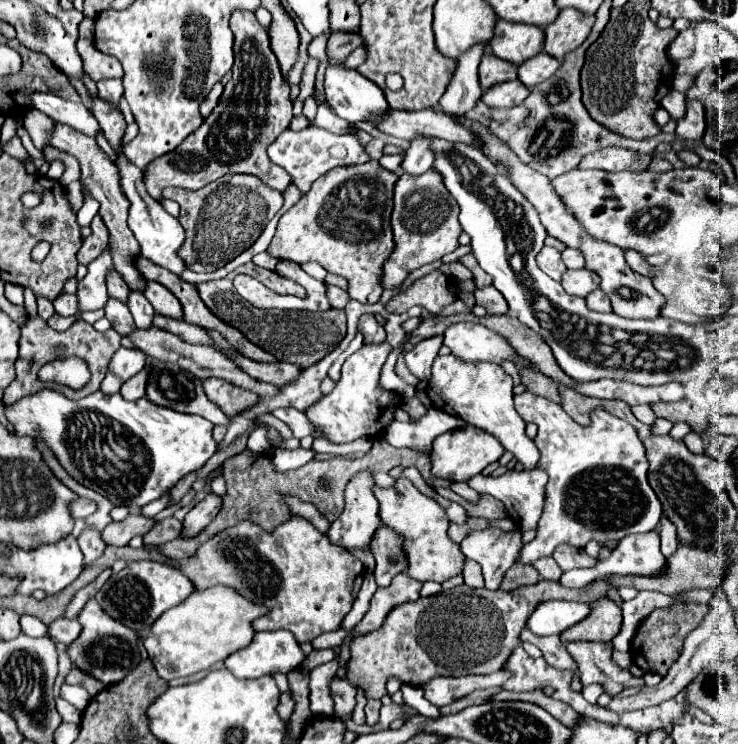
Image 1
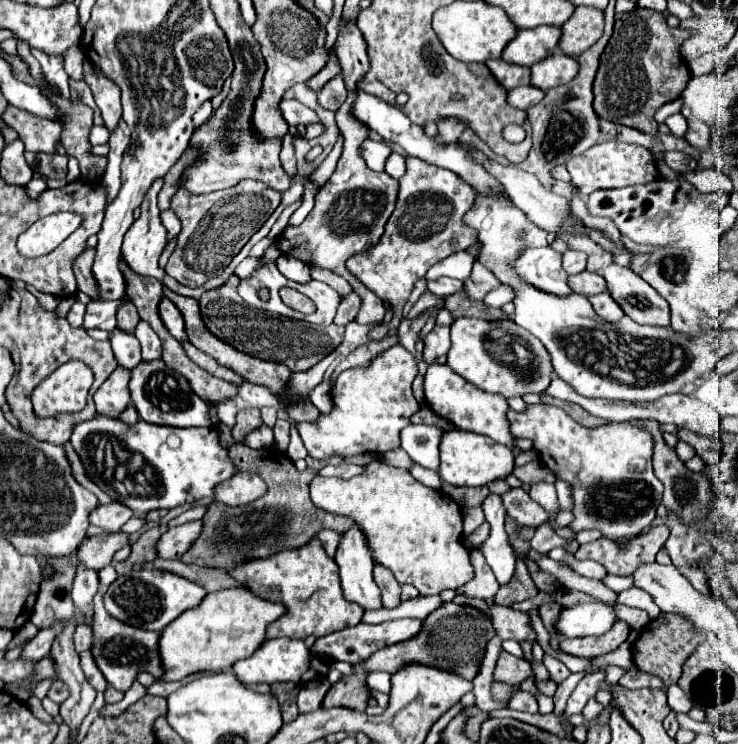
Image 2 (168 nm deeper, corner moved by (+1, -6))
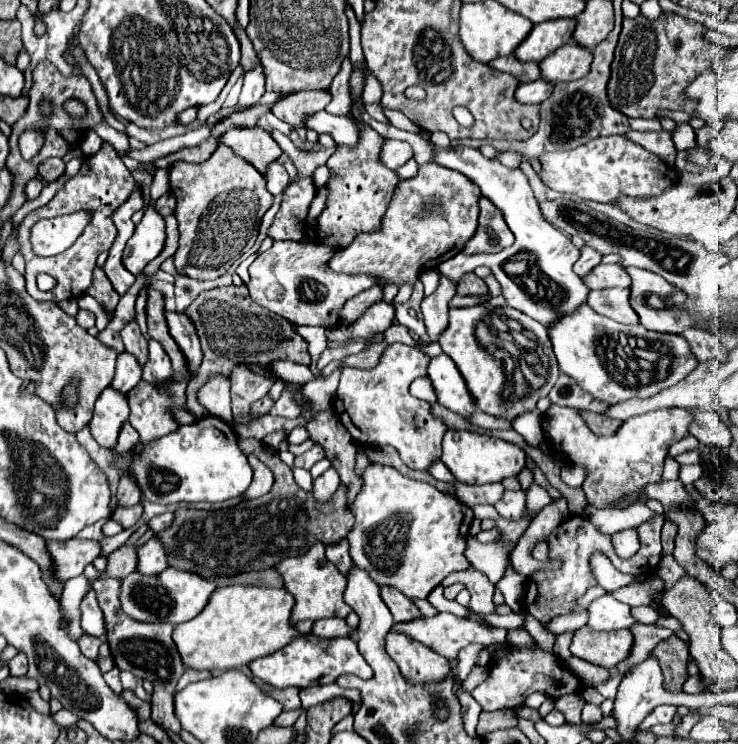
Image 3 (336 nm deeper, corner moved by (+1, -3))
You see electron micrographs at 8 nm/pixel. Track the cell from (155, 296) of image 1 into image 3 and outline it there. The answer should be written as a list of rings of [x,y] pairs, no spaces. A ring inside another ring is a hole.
[[[166,313],[166,319],[168,319],[172,339],[178,343],[180,351],[184,353],[190,377],[194,377],[202,363],[202,349],[200,349],[196,329],[192,327],[192,321],[184,313]]]

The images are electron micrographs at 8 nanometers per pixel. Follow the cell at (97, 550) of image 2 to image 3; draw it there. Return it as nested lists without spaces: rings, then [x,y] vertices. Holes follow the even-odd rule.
[[[76,537],[68,541],[48,541],[48,555],[54,563],[54,575],[60,581],[82,575],[84,567],[92,563],[98,557],[98,553],[98,541],[82,541]]]

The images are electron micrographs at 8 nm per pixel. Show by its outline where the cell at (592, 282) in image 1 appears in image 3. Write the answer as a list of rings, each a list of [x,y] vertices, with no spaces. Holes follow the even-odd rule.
[[[620,263],[614,265],[598,265],[590,275],[584,277],[586,285],[592,289],[606,289],[606,287],[630,287],[632,279],[628,279],[628,273]]]

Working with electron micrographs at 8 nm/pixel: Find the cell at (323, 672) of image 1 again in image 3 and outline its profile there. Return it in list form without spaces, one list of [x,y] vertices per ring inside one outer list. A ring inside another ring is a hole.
[[[294,709],[294,711],[284,711],[280,717],[276,717],[274,725],[278,725],[278,727],[290,727],[290,725],[294,725],[294,721],[298,719],[298,715],[300,715],[300,709]]]

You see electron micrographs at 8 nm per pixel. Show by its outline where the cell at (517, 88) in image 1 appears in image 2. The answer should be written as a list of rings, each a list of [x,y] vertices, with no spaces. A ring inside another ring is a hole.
[[[520,86],[508,90],[508,104],[518,110],[528,110],[530,106],[538,104],[544,98],[544,92],[534,86]]]

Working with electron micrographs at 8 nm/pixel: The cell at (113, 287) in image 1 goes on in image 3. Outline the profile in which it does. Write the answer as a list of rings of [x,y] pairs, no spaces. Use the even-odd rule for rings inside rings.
[[[136,321],[128,323],[128,325],[122,329],[122,339],[124,339],[126,351],[136,357],[136,361],[140,363],[140,367],[144,367],[144,363],[148,361],[148,341],[146,341],[146,337],[140,333]]]

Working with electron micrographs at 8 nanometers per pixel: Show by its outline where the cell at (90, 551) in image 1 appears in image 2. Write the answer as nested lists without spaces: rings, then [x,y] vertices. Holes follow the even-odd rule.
[[[86,566],[76,568],[72,600],[74,606],[86,614],[86,622],[92,618],[92,598],[98,592],[98,570],[88,570]]]

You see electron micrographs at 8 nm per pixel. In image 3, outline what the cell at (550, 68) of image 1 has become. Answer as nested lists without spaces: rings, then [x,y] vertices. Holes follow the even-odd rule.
[[[568,43],[560,49],[556,49],[552,55],[548,55],[542,63],[542,79],[548,79],[552,83],[558,81],[576,81],[584,75],[588,75],[592,63],[592,51],[586,47],[580,47],[578,43]]]

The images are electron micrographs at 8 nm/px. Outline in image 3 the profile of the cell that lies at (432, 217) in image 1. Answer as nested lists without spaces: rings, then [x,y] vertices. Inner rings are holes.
[[[436,163],[422,165],[416,177],[398,183],[380,229],[356,235],[348,247],[332,257],[330,267],[348,275],[378,275],[384,277],[386,283],[414,283],[418,273],[436,267],[464,249],[478,227],[478,199],[480,189],[464,179],[464,175],[438,167]]]

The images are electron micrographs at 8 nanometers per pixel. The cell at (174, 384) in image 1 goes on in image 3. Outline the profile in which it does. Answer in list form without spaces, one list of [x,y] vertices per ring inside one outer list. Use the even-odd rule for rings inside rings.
[[[142,381],[128,395],[130,417],[128,423],[140,433],[142,441],[160,439],[178,429],[176,421],[168,413],[170,405],[184,407],[186,381],[172,381],[168,385],[150,385]]]

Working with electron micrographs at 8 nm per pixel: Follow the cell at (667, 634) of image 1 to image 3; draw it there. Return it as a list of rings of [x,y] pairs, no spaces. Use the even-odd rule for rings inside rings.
[[[672,635],[670,639],[660,641],[652,653],[660,659],[666,689],[672,693],[682,691],[682,685],[688,679],[688,671],[686,671],[686,663],[690,655],[688,645],[680,637]]]

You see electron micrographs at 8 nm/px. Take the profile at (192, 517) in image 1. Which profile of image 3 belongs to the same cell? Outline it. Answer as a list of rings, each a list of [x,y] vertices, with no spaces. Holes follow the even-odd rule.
[[[152,537],[144,547],[138,549],[138,573],[144,575],[158,575],[160,571],[164,571],[168,567],[166,561],[166,551],[160,545],[160,541],[156,537]]]

